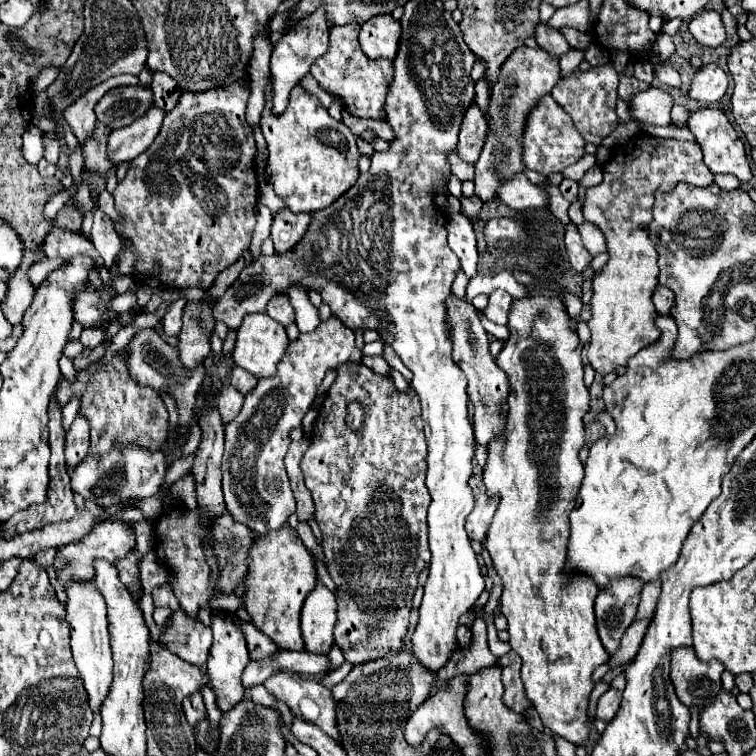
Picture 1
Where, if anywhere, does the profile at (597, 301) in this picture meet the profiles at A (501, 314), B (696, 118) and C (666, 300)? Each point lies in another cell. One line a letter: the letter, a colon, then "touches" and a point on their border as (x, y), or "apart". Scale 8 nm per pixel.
A: apart
B: touches (703, 159)
C: touches (652, 300)

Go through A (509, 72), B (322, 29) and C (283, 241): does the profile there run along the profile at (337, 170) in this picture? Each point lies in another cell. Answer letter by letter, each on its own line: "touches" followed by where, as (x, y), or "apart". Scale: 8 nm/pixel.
A: apart
B: touches (287, 103)
C: touches (296, 212)

